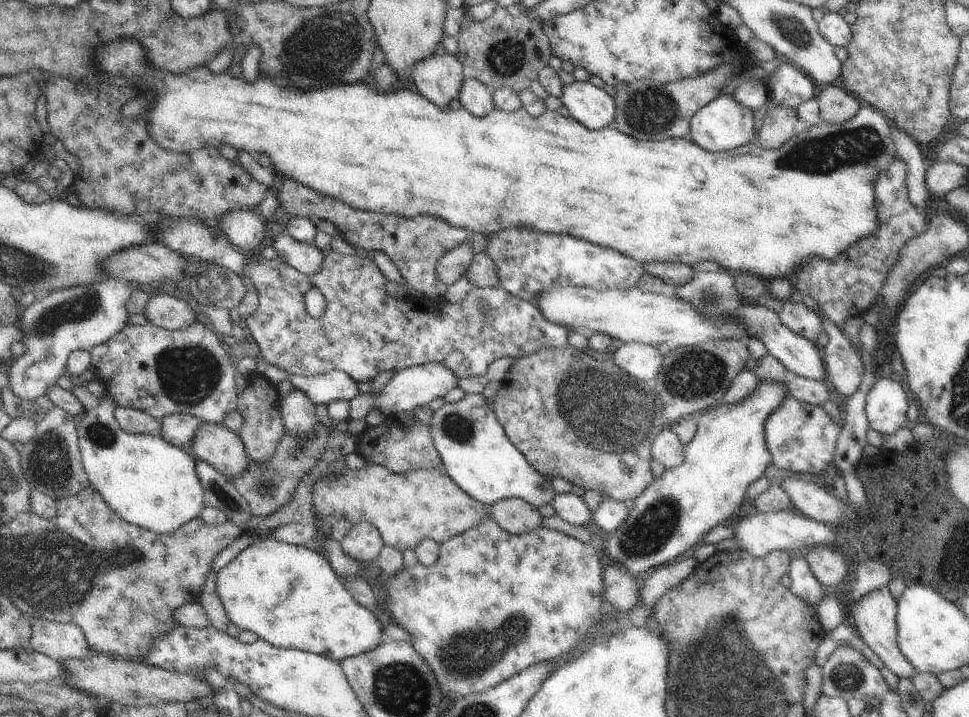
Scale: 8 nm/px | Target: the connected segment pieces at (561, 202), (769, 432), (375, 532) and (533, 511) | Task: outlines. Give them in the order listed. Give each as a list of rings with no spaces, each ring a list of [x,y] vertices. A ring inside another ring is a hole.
[[[112,40],[112,44],[100,48],[96,52],[96,62],[94,64],[95,72],[102,77],[104,72],[114,74],[114,76],[124,76],[128,78],[128,82],[132,84],[152,84],[160,96],[160,100],[154,104],[152,110],[146,112],[148,116],[148,134],[154,138],[154,142],[158,142],[158,146],[162,146],[164,150],[170,150],[174,154],[192,154],[198,152],[198,148],[202,150],[204,144],[232,144],[236,150],[246,150],[248,154],[256,154],[256,152],[264,152],[270,156],[274,168],[284,174],[290,176],[306,186],[310,186],[312,190],[316,190],[318,194],[328,194],[326,198],[338,198],[338,202],[350,206],[352,210],[362,210],[362,212],[375,212],[378,214],[390,214],[392,216],[404,216],[404,218],[414,218],[416,214],[432,214],[440,218],[444,218],[450,226],[464,226],[464,228],[472,228],[469,230],[471,234],[478,233],[482,235],[496,234],[498,230],[510,228],[510,226],[536,226],[540,232],[560,232],[560,234],[574,234],[574,236],[582,236],[594,244],[602,244],[602,246],[610,246],[616,248],[620,254],[626,254],[628,258],[633,258],[638,262],[657,262],[657,263],[680,263],[694,265],[696,262],[702,260],[714,260],[718,262],[722,269],[731,273],[746,272],[759,276],[765,283],[773,280],[776,276],[789,276],[794,277],[796,271],[800,269],[800,264],[810,258],[810,256],[820,256],[826,258],[830,262],[834,262],[834,258],[838,258],[842,252],[846,252],[854,242],[858,242],[860,238],[870,236],[872,232],[876,232],[880,228],[880,220],[876,214],[876,206],[874,206],[874,182],[878,178],[878,174],[882,170],[886,170],[890,166],[890,162],[894,158],[899,158],[896,152],[896,146],[890,138],[891,124],[887,118],[874,107],[862,103],[860,110],[854,115],[854,118],[848,120],[844,124],[826,124],[818,122],[814,126],[810,126],[804,132],[793,136],[778,150],[764,150],[762,146],[756,146],[753,142],[746,146],[739,146],[732,154],[728,156],[729,151],[722,151],[720,154],[712,154],[708,150],[702,150],[700,146],[696,146],[694,142],[688,142],[684,138],[670,138],[670,140],[662,140],[662,142],[640,142],[637,138],[626,136],[618,130],[614,124],[605,126],[602,130],[588,130],[584,128],[580,122],[572,118],[564,111],[551,111],[547,109],[540,116],[533,117],[528,114],[524,107],[518,108],[512,112],[494,108],[486,114],[486,118],[472,116],[466,108],[458,106],[460,110],[438,110],[432,102],[428,102],[426,98],[422,98],[420,93],[410,92],[410,90],[398,90],[398,92],[390,92],[390,94],[376,94],[370,86],[366,84],[350,84],[350,86],[332,86],[328,90],[310,90],[310,92],[300,92],[300,90],[288,90],[288,88],[280,88],[276,82],[272,82],[270,78],[258,78],[256,82],[248,84],[244,78],[232,78],[230,74],[210,74],[210,70],[206,66],[198,66],[192,72],[184,74],[184,76],[172,76],[172,74],[164,74],[164,72],[156,72],[152,66],[146,64],[144,60],[144,46],[134,40]]]
[[[786,396],[786,402],[766,420],[765,440],[772,465],[800,474],[830,474],[841,428],[821,406],[812,406]]]
[[[370,522],[353,525],[341,542],[342,550],[352,560],[374,565],[384,546],[379,530]]]
[[[508,498],[492,505],[492,518],[512,534],[530,534],[541,525],[539,509],[522,498]]]

